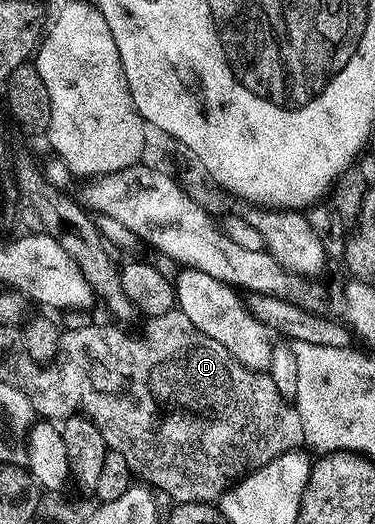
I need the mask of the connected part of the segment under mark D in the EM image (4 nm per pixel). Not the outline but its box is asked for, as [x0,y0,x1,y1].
[74,312,304,504]

